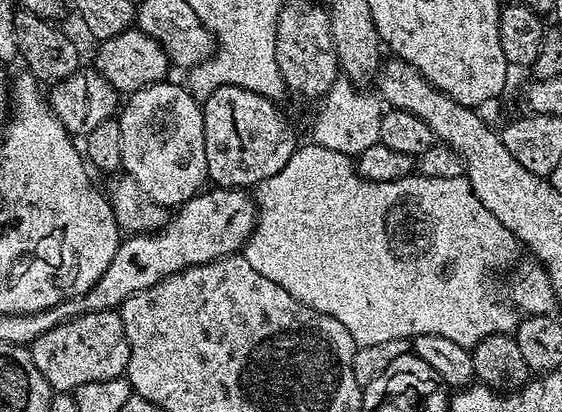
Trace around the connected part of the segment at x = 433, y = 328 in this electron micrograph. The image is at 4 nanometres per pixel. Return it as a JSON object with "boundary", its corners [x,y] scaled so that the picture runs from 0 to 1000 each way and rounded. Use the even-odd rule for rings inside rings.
{"boundary":[[[552,354],[536,357],[480,432],[473,432],[454,459],[452,483],[456,490],[456,546],[448,551],[445,578],[434,590],[431,619],[466,675],[480,675],[480,684],[498,689],[502,704],[509,704],[527,728],[536,728],[544,743],[552,743],[560,757],[580,762],[609,791],[633,828],[635,837],[671,835],[673,830],[694,830],[696,825],[731,828],[737,816],[762,811],[778,813],[779,820],[797,820],[815,840],[842,847],[858,820],[888,818],[888,806],[916,808],[922,784],[920,750],[902,748],[897,738],[883,738],[879,721],[868,711],[868,660],[890,660],[918,621],[922,585],[916,573],[851,490],[836,442],[824,425],[811,430],[762,430],[749,422],[717,427],[714,437],[694,437],[690,442],[658,442],[641,430],[633,415],[628,381],[616,371],[601,371],[594,364]],[[555,697],[577,699],[577,709],[555,709]]]}

